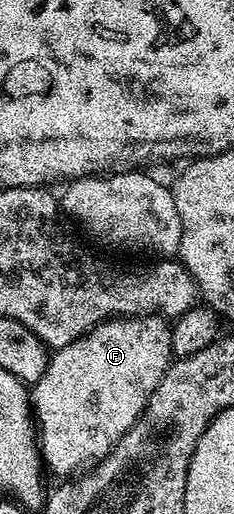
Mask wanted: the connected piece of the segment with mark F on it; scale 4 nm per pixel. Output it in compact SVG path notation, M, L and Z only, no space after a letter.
M156 314L102 319L67 346L56 349L50 355L44 374L31 388L31 411L39 433L39 451L44 467L61 476L57 478L69 478L90 462L108 456L122 436L142 419L147 403L145 391L168 367L171 349L170 325Z

